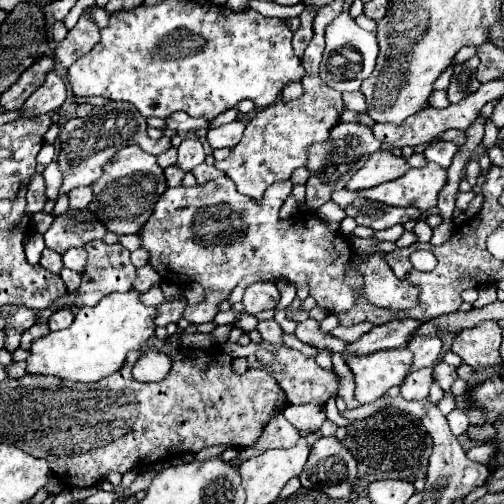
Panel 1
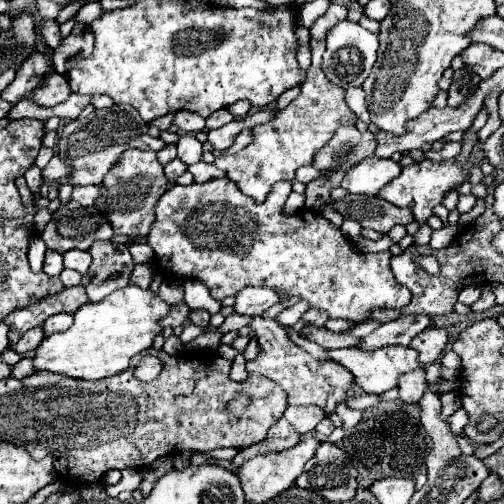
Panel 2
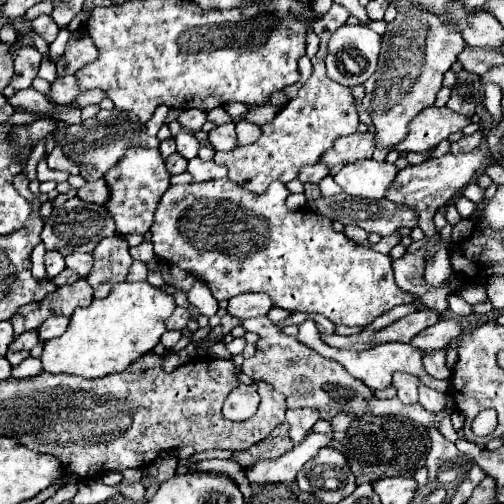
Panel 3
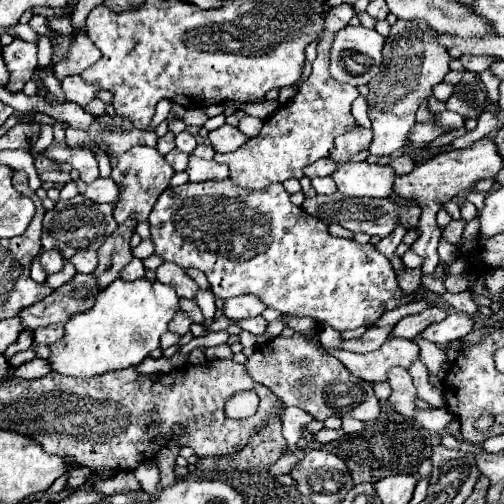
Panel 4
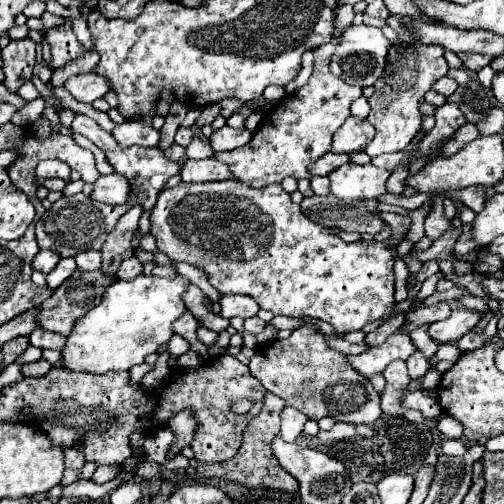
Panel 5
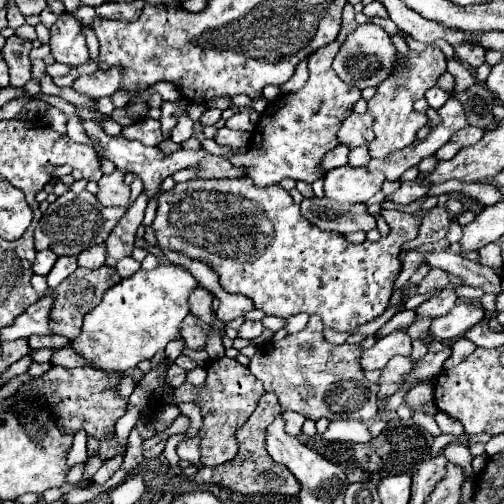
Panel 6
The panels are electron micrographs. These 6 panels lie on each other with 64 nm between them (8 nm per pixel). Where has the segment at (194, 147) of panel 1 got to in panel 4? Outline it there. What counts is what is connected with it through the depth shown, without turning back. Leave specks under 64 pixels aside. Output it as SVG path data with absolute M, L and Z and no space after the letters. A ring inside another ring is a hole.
M184 130L184 132L176 134L176 148L180 148L186 154L190 154L196 148L196 138L188 130Z

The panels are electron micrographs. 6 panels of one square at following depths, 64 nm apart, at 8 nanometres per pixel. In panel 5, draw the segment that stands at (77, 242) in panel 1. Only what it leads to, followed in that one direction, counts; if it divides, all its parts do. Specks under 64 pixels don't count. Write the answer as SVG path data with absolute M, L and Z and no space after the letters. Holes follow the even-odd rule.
M134 193L129 195L128 202L124 206L108 206L92 200L88 194L72 194L56 200L50 210L42 216L42 220L36 224L36 240L40 250L52 250L58 252L60 256L76 256L84 250L100 250L102 244L106 242L106 236L114 230L116 222L134 206L136 196Z

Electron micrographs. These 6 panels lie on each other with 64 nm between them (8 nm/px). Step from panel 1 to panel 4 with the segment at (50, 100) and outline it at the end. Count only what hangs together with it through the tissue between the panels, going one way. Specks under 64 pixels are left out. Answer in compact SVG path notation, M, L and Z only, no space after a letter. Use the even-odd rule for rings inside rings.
M68 76L62 82L62 90L66 94L66 100L76 102L80 106L86 106L90 100L96 98L100 84L88 84L82 76Z

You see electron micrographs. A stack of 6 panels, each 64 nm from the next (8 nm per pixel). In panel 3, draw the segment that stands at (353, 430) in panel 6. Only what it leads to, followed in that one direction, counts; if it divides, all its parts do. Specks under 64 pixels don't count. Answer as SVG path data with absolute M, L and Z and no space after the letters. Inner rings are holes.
M310 432L304 442L294 446L290 452L282 454L276 460L262 460L256 462L250 470L246 470L246 478L262 486L266 482L292 482L296 478L296 472L312 458L320 448L324 448L332 440L332 434L316 434Z

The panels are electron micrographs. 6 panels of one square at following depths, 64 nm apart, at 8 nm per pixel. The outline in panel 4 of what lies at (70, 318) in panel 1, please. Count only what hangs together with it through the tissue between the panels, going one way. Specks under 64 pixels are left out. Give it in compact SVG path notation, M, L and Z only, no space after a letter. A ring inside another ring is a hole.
M52 326L52 328L36 328L32 332L34 336L34 344L54 344L54 342L60 342L64 338L64 326Z

